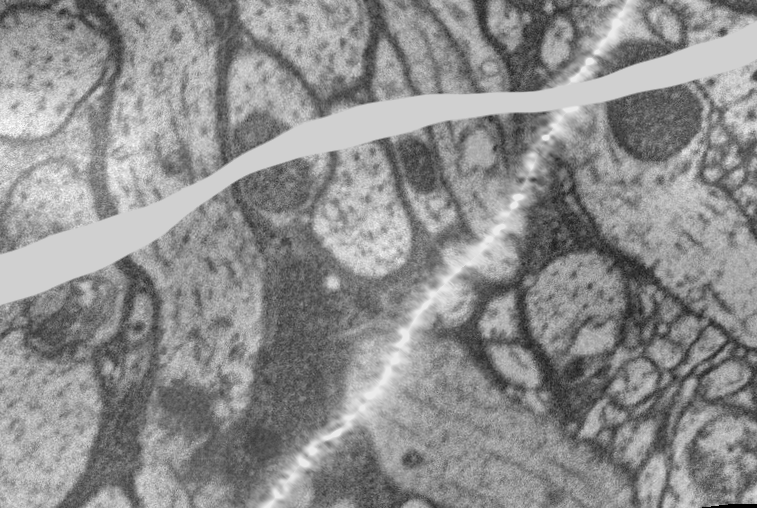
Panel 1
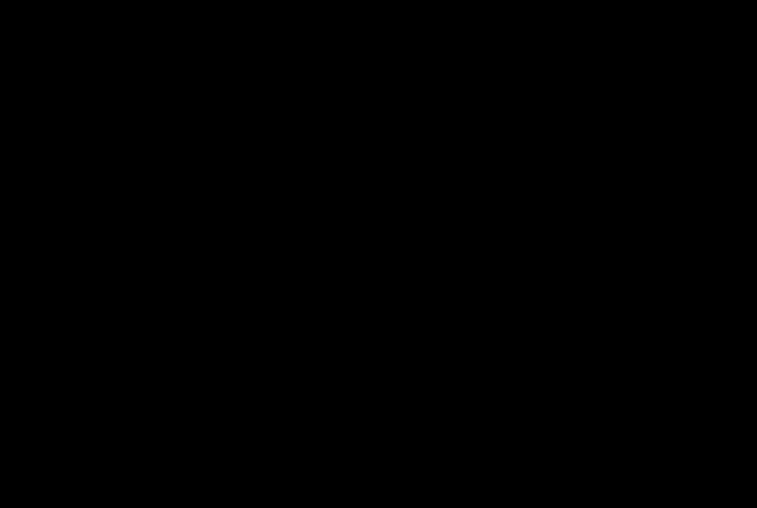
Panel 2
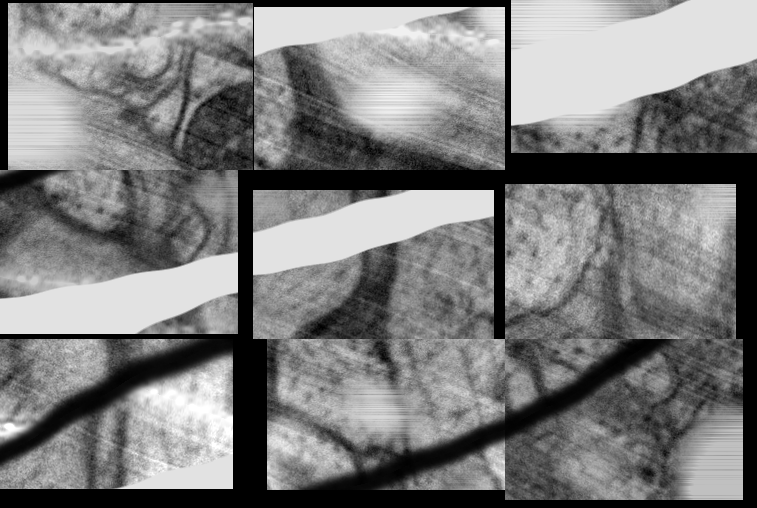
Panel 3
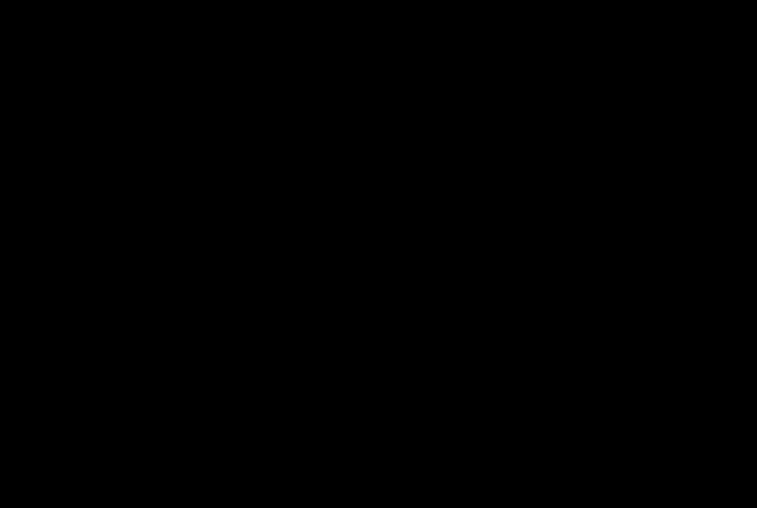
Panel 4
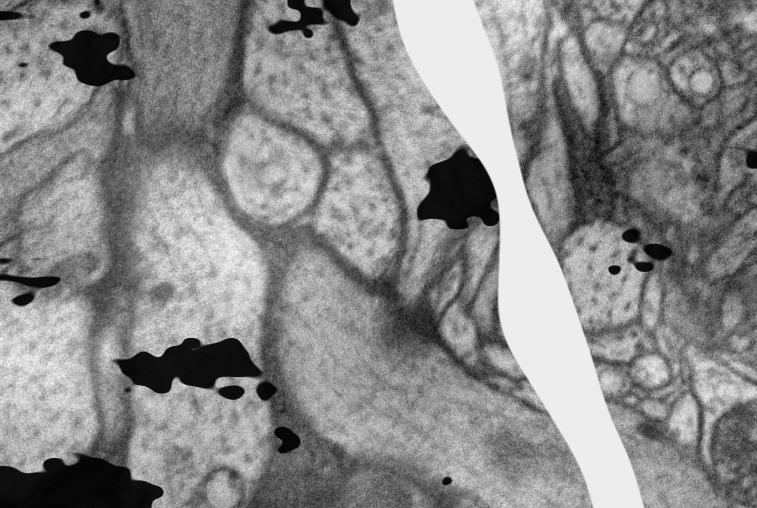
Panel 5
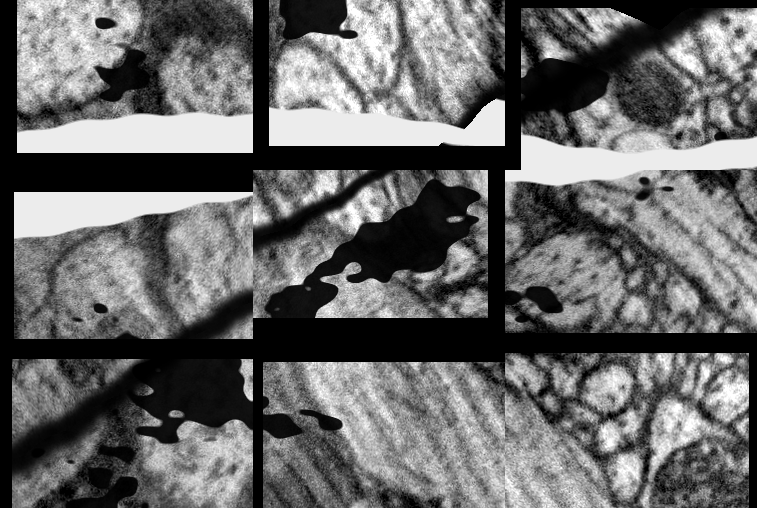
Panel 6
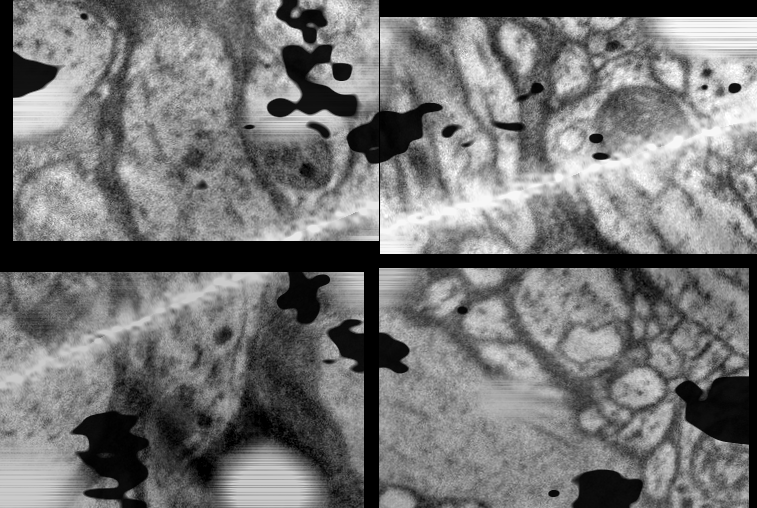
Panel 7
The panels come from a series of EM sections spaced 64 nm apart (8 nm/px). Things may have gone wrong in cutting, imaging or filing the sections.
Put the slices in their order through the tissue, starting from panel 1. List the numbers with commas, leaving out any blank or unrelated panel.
1, 7, 6, 3, 5

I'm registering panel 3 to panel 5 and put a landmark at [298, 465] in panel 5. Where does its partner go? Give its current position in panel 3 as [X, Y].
[326, 150]

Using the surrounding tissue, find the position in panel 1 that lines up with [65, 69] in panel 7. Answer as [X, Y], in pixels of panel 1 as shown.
[60, 75]

